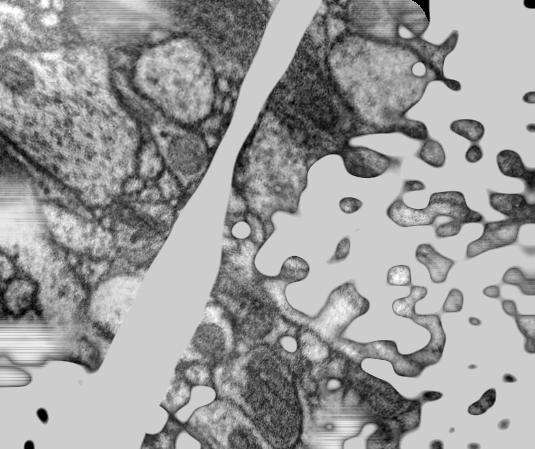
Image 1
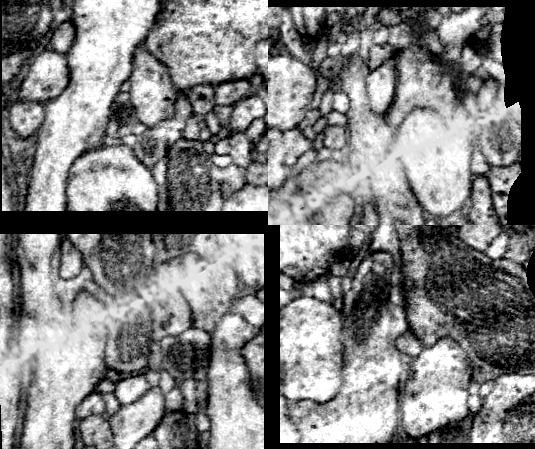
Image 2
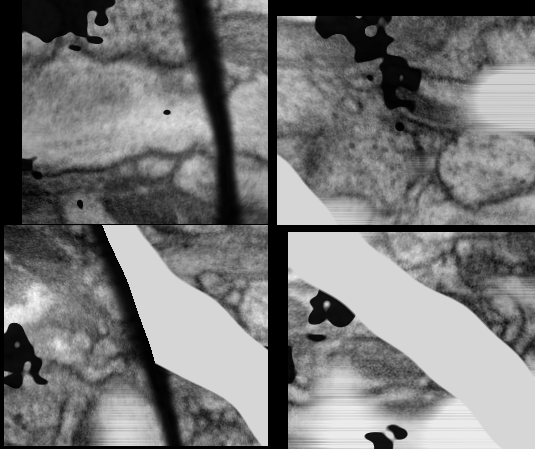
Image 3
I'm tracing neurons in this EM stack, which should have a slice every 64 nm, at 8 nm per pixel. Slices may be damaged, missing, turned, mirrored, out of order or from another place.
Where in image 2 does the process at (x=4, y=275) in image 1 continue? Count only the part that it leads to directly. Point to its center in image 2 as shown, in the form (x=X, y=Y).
(x=62, y=39)

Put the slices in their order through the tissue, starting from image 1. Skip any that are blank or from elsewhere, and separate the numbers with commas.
1, 3, 2

